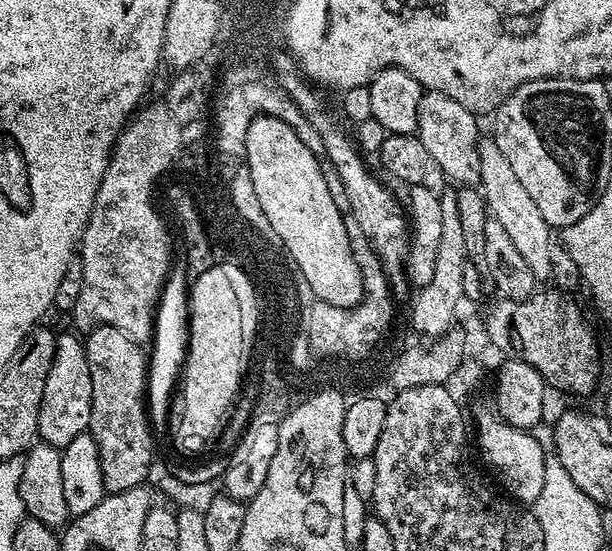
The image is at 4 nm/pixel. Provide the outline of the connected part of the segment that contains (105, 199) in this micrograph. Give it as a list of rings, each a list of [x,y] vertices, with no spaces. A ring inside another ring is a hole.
[[[161,104],[144,106],[147,113],[135,113],[127,126],[116,138],[112,147],[112,155],[108,161],[106,172],[100,181],[100,187],[94,200],[94,208],[84,225],[84,234],[78,247],[78,261],[82,263],[82,292],[78,292],[78,304],[70,311],[70,318],[76,321],[75,329],[87,332],[95,326],[118,328],[118,332],[126,332],[130,340],[141,344],[153,340],[153,323],[156,321],[156,308],[160,294],[168,278],[170,259],[173,257],[170,240],[164,235],[160,222],[148,205],[148,190],[157,171],[169,162],[176,151],[177,128],[168,118]]]

